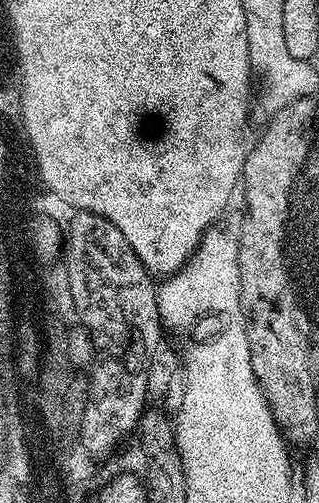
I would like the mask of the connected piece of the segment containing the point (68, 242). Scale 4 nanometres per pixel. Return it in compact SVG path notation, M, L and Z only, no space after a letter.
M114 223L108 224L106 237L96 235L96 233L86 233L86 227L74 227L69 238L63 238L62 243L68 247L68 264L66 270L66 282L72 287L72 292L79 302L80 312L84 315L84 320L95 332L95 341L98 350L110 353L112 347L116 347L120 341L124 341L124 351L134 349L136 345L136 335L148 337L148 333L157 331L156 308L152 301L152 291L148 285L148 278L145 274L149 270L143 261L138 259L134 247L130 247L128 237L122 235Z

